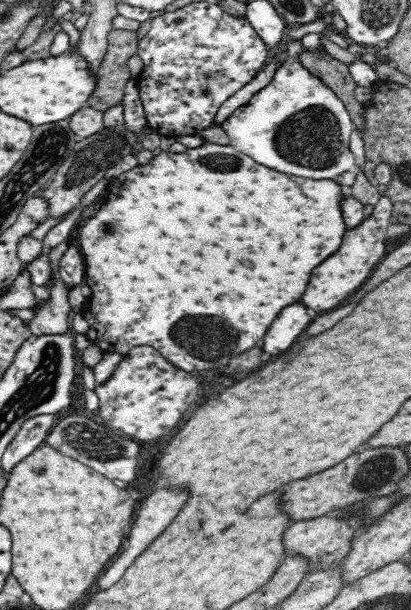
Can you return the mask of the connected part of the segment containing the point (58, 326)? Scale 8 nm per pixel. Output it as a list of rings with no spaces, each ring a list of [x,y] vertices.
[[[57,277],[50,291],[47,301],[40,301],[39,305],[34,309],[33,317],[27,322],[32,335],[59,335],[59,333],[67,333],[69,331],[69,300],[67,297],[67,288],[63,286],[61,278]]]

